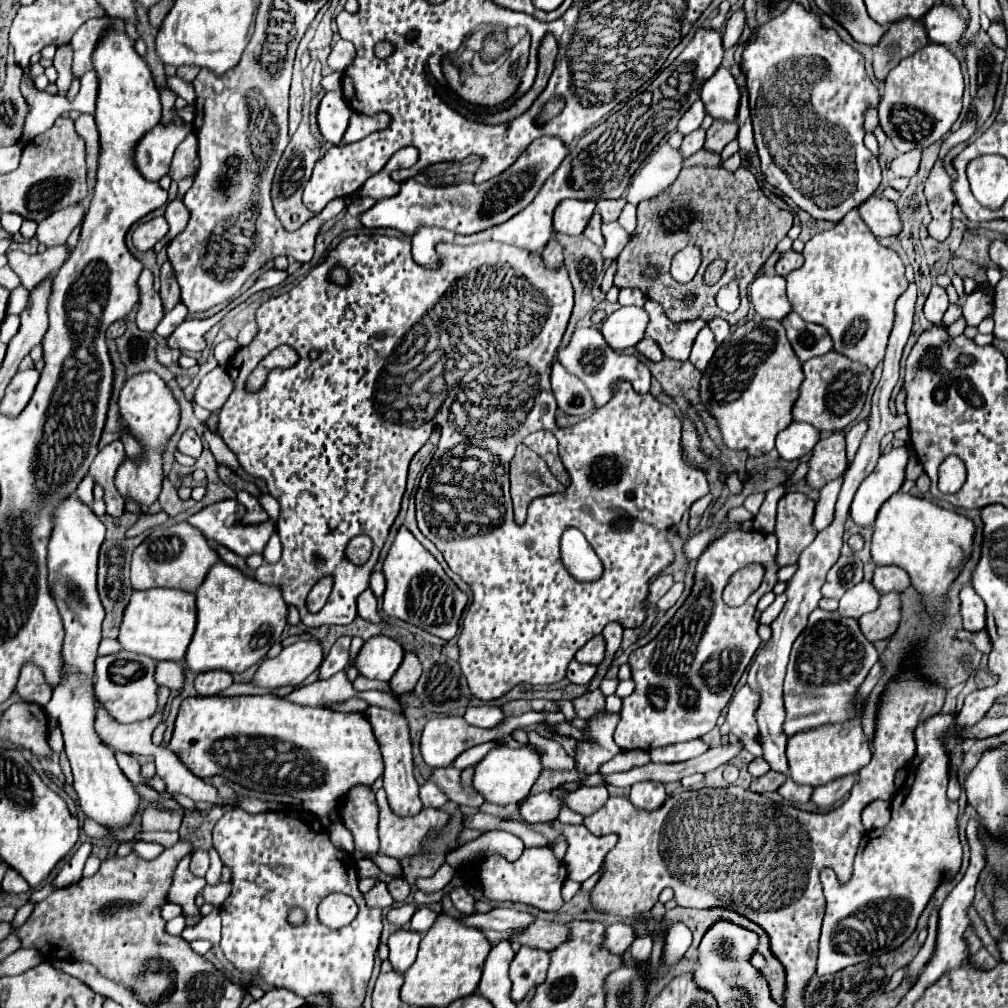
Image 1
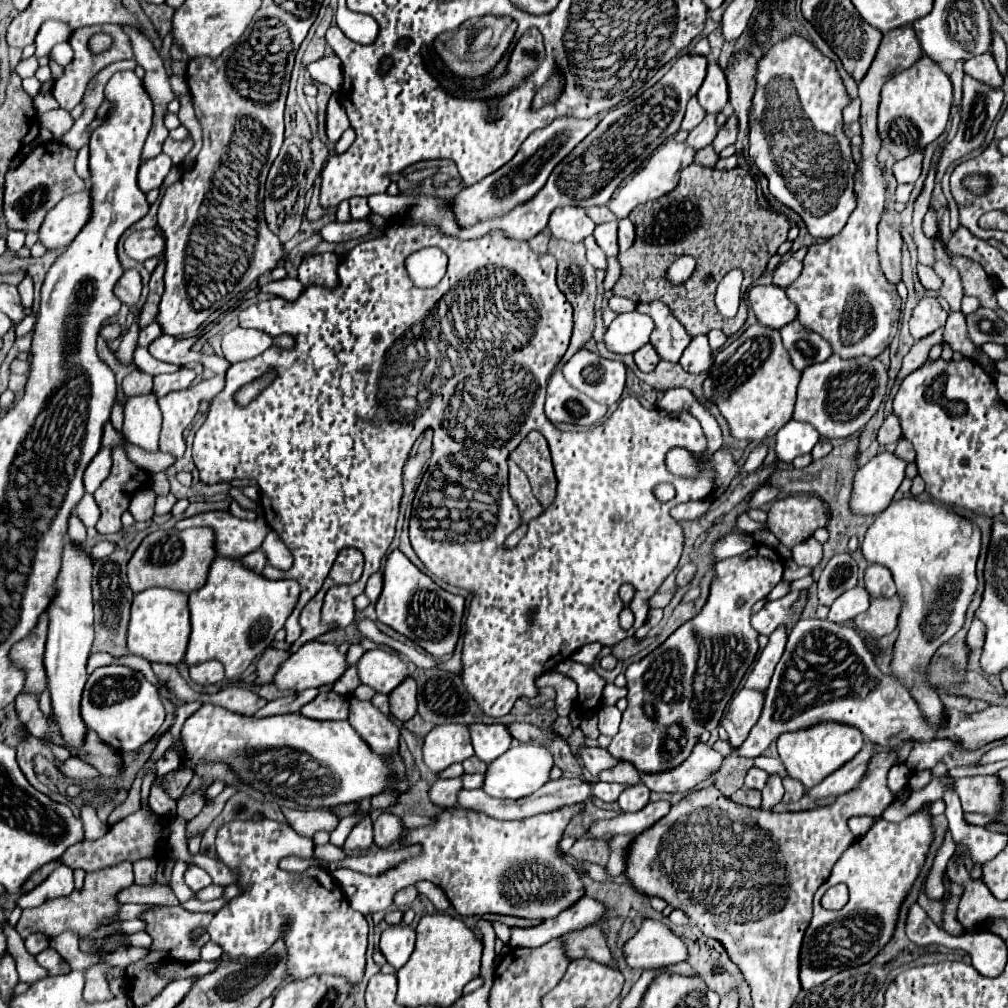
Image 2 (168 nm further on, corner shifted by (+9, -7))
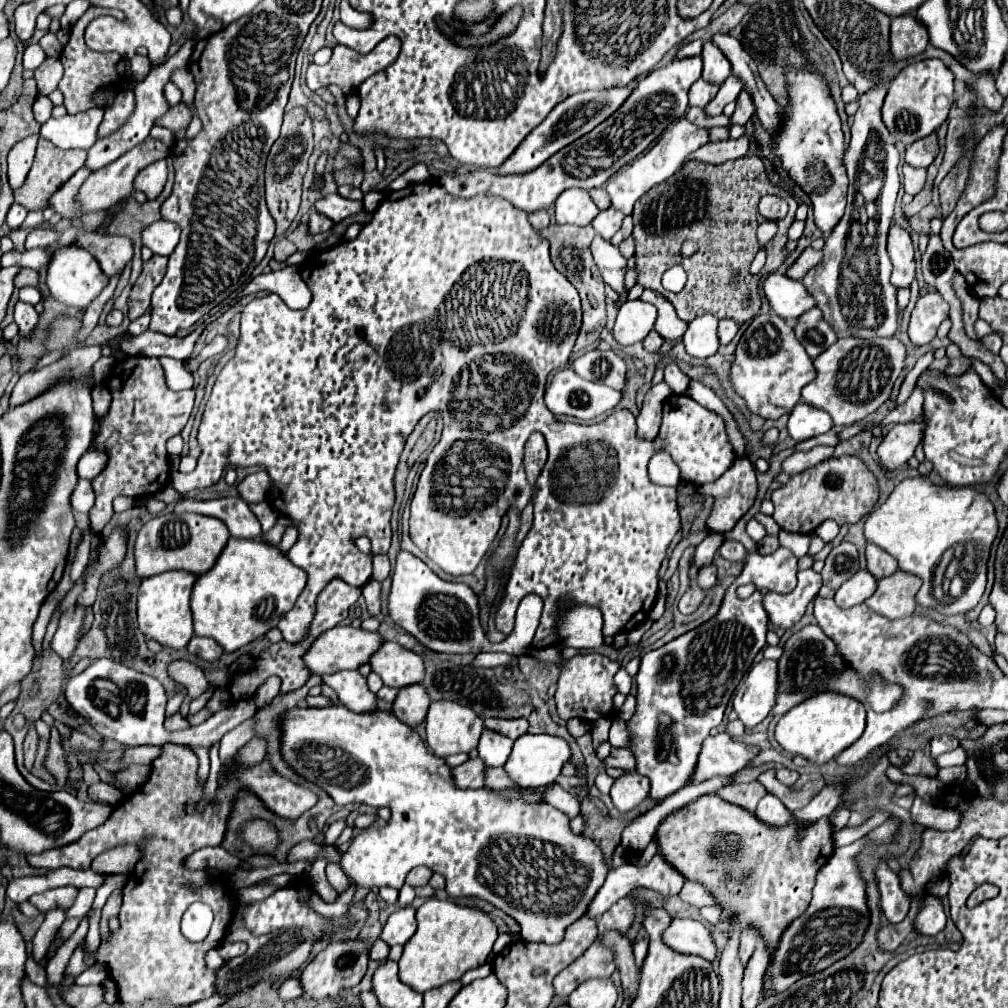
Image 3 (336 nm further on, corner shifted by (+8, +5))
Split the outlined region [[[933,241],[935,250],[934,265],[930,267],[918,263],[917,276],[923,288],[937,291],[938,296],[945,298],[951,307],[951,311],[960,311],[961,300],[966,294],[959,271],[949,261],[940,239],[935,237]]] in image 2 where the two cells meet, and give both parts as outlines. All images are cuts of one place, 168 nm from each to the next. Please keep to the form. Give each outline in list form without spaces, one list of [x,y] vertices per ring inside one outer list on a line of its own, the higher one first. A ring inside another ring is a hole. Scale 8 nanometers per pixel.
[[[938,237],[933,239],[934,250],[935,250],[935,262],[933,265],[934,271],[940,276],[942,281],[941,288],[939,288],[938,296],[945,298],[951,307],[951,311],[961,310],[961,300],[966,295],[963,289],[962,280],[957,271],[957,268],[951,264],[944,252],[944,247],[942,247],[942,242]]]
[[[918,263],[916,269],[919,281],[926,290],[938,292],[939,288],[943,286],[943,280],[941,280],[940,276],[938,276],[932,267]]]

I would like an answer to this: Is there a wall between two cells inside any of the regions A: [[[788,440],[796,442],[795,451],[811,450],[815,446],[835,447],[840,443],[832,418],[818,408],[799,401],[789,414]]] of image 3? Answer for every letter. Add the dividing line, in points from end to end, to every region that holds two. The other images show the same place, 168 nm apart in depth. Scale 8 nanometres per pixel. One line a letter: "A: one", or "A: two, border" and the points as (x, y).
A: two, border (833, 428), (814, 435), (796, 442)

